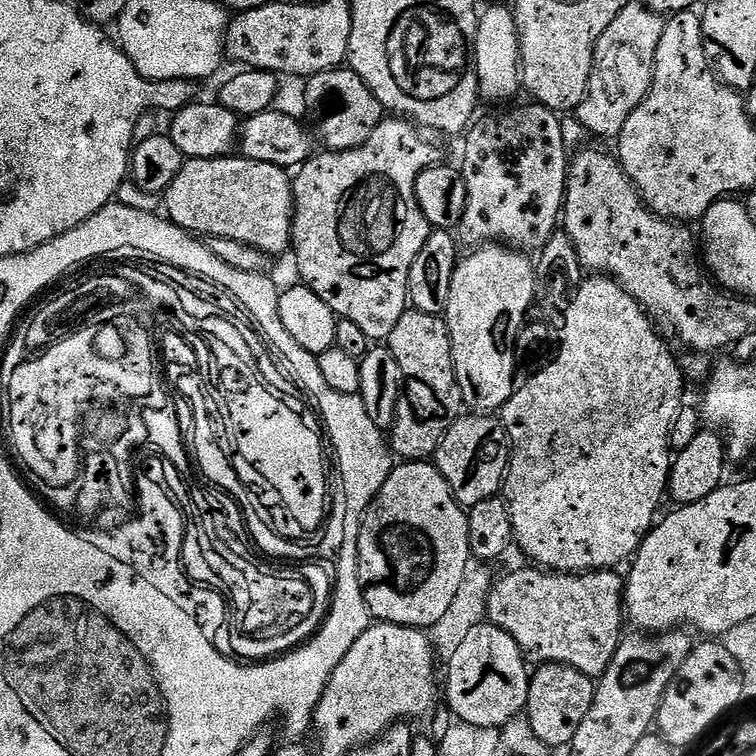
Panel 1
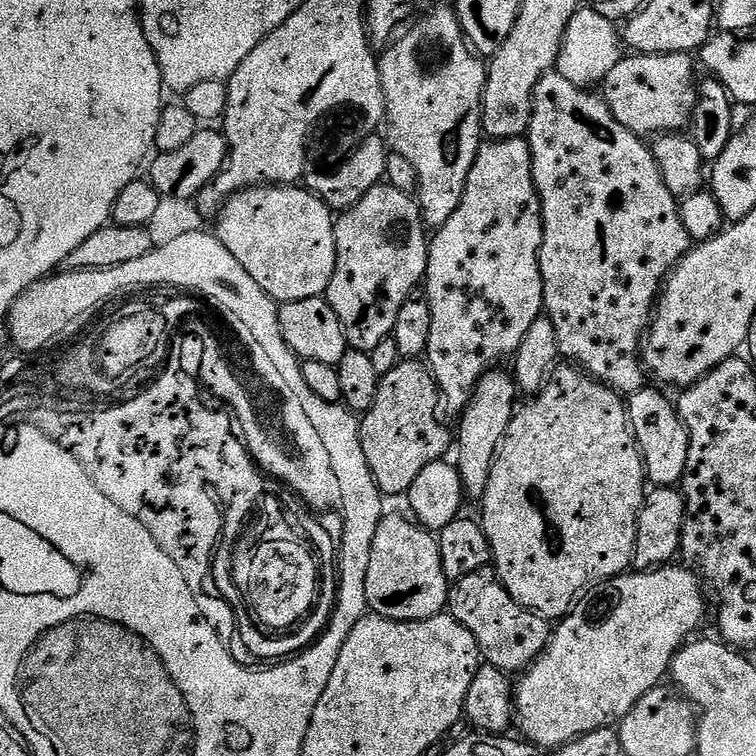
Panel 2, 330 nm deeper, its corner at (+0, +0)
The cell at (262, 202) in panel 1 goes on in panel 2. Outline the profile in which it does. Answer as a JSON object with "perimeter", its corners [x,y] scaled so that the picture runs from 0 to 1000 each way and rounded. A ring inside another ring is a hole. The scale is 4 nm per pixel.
{"perimeter":[[[345,246],[313,254],[296,271],[284,292],[283,310],[315,341],[315,347],[352,384],[357,396],[370,402],[399,399],[399,394],[429,392],[444,351],[444,291],[438,275],[402,246]]]}

